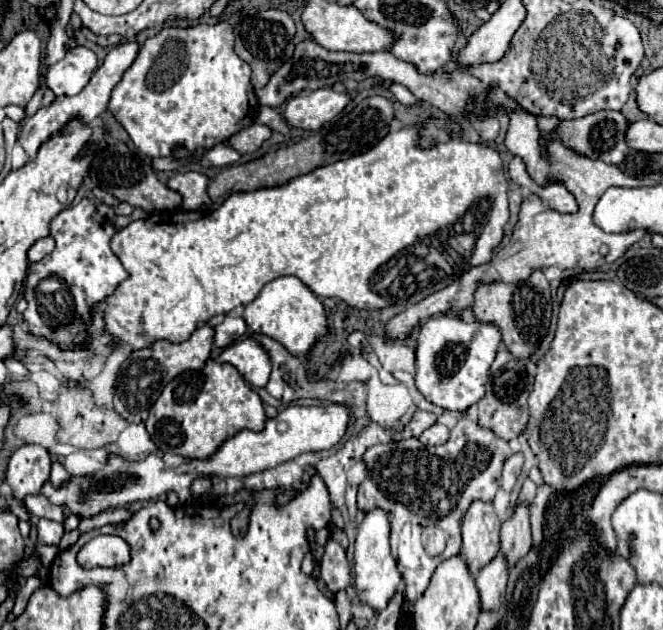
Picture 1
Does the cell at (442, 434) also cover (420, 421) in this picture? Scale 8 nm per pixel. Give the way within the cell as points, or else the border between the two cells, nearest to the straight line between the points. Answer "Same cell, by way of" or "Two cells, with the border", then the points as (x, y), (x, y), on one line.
Two cells, with the border (419, 439), (419, 436), (427, 428), (430, 428), (438, 421)

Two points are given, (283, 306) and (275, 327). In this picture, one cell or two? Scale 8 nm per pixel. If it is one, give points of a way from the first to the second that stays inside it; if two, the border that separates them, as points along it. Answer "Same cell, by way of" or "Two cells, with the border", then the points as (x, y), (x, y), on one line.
Same cell, by way of (279, 333), (272, 330)

